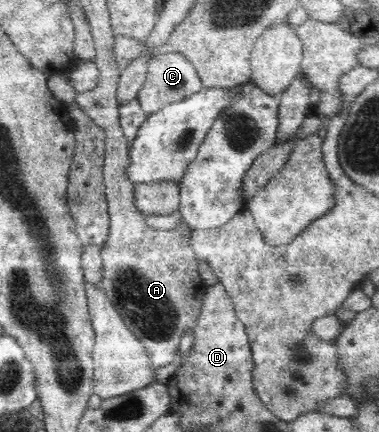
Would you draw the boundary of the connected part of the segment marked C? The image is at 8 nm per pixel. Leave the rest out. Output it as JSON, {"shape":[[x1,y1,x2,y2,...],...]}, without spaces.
{"shape":[[163,53,151,57,148,61,148,74,142,88,138,91,138,100,147,114,159,111,170,103,177,103,202,90,202,81,194,65,181,53]]}

